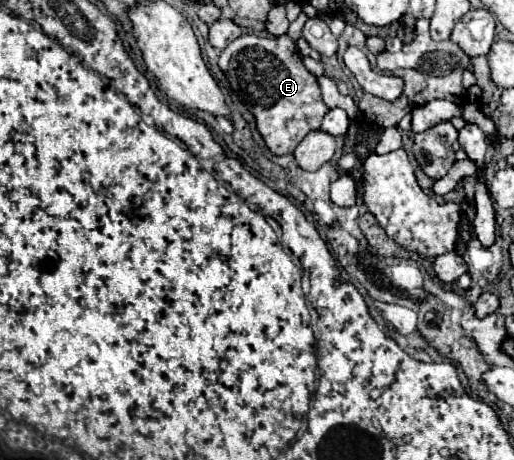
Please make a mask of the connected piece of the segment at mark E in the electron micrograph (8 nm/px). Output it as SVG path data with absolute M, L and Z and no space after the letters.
M245 33L223 49L219 67L227 73L231 87L241 93L243 101L253 111L257 129L275 155L293 153L309 131L319 129L323 115L329 111L321 101L317 77L305 69L297 45L289 35L259 37L255 33Z

